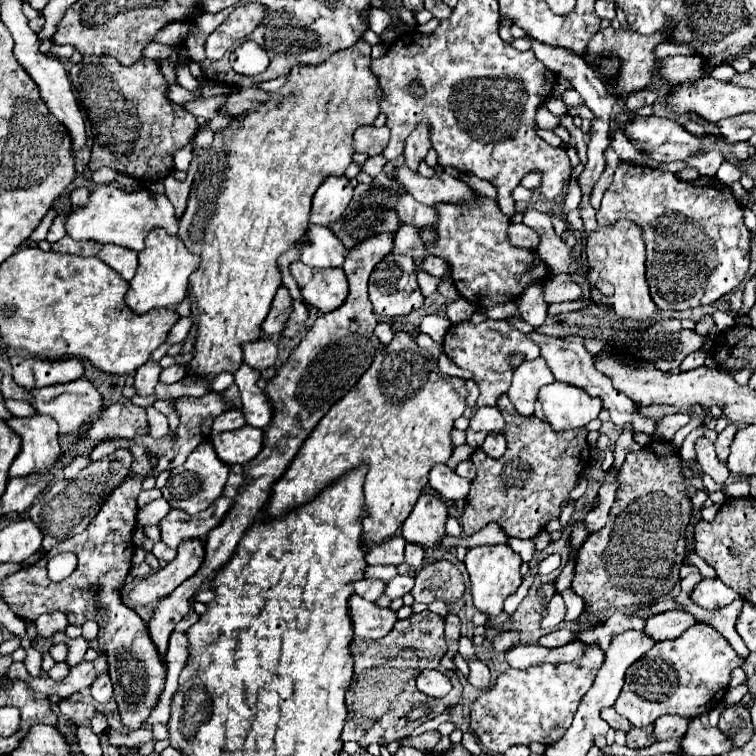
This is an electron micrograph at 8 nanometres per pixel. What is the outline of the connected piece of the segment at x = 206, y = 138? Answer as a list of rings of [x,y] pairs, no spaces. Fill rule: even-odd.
[[[201,126],[196,134],[193,149],[209,148],[214,140],[214,132],[208,126]]]

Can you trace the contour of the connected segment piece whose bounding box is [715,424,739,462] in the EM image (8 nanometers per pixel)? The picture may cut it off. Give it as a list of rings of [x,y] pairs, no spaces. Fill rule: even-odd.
[[[729,424],[723,432],[719,432],[719,436],[717,436],[717,440],[715,440],[715,448],[717,448],[717,456],[719,456],[719,460],[727,462],[727,456],[729,456],[729,444],[731,444],[731,440],[733,440],[733,436],[735,436],[737,430],[739,430],[737,424]]]

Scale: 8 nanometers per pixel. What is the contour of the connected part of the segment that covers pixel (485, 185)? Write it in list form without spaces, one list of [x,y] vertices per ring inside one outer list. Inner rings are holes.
[[[460,173],[459,178],[460,180],[465,181],[475,192],[496,200],[497,190],[488,181],[479,179],[478,177],[468,173]]]

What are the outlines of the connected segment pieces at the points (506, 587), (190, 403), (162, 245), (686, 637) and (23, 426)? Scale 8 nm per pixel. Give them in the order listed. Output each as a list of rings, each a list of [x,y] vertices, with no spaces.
[[[495,544],[495,546],[475,546],[465,556],[465,566],[471,578],[471,596],[473,604],[479,612],[487,616],[499,616],[503,612],[503,602],[507,596],[515,594],[521,584],[521,566],[519,554],[515,554],[507,544]]]
[[[207,392],[205,396],[193,398],[193,396],[183,396],[173,400],[173,408],[175,414],[179,416],[179,426],[175,430],[171,430],[167,436],[163,438],[153,438],[151,434],[145,436],[135,436],[133,440],[105,440],[105,444],[99,444],[93,452],[91,452],[91,460],[99,460],[111,452],[115,452],[117,448],[125,446],[133,452],[135,460],[133,460],[133,474],[137,476],[159,476],[165,470],[173,470],[181,464],[185,464],[187,456],[205,440],[211,438],[211,424],[213,420],[225,412],[229,408],[229,402],[225,400],[225,396],[221,396],[221,392]]]
[[[151,230],[145,238],[145,250],[139,252],[139,268],[129,282],[129,292],[125,296],[127,306],[135,314],[145,314],[153,308],[169,308],[181,304],[189,290],[189,276],[199,268],[201,258],[191,254],[179,236],[169,236],[165,230]]]
[[[695,624],[677,640],[657,642],[637,664],[629,666],[621,696],[613,708],[637,728],[651,726],[663,714],[677,714],[687,720],[697,718],[711,712],[723,700],[733,668],[743,666],[743,662],[745,658],[715,628]]]
[[[49,416],[11,418],[9,428],[21,436],[21,452],[9,468],[9,478],[45,476],[61,454],[57,422]]]

